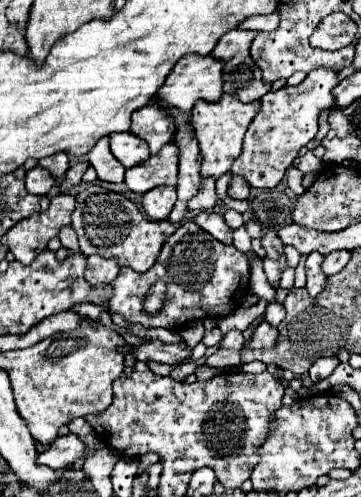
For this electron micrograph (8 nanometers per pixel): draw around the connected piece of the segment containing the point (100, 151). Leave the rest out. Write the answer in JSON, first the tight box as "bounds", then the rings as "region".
{"bounds":[89,137,125,183],"region":[[[109,137],[97,141],[97,145],[89,151],[89,165],[97,171],[99,181],[107,183],[123,183],[125,167],[113,157],[109,149]]]}

